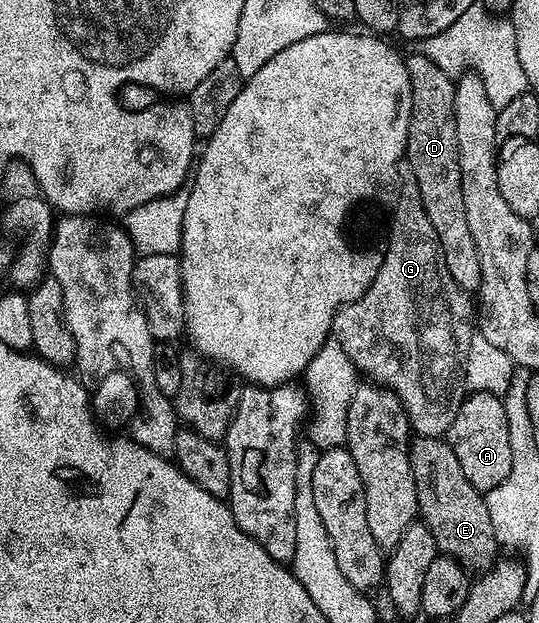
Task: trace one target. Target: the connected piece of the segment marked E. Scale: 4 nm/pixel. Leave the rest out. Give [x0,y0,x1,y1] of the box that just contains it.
[410,437,498,575]

